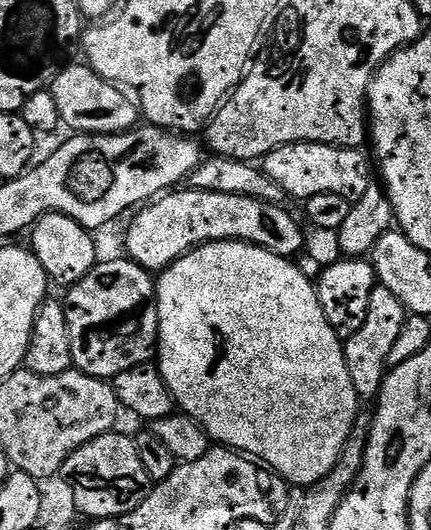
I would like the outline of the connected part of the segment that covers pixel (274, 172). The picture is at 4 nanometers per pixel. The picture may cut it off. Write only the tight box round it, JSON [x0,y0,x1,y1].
[260,142,372,204]

